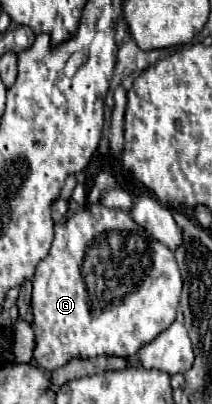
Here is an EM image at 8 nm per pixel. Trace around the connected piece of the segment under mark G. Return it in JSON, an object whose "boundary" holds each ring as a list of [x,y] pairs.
{"boundary":[[[93,205],[85,211],[71,215],[65,223],[55,225],[55,237],[49,255],[41,259],[33,275],[33,333],[35,349],[33,359],[43,371],[55,371],[75,357],[135,357],[139,349],[151,343],[165,331],[179,309],[183,279],[169,247],[153,239],[133,217],[119,209]]]}

